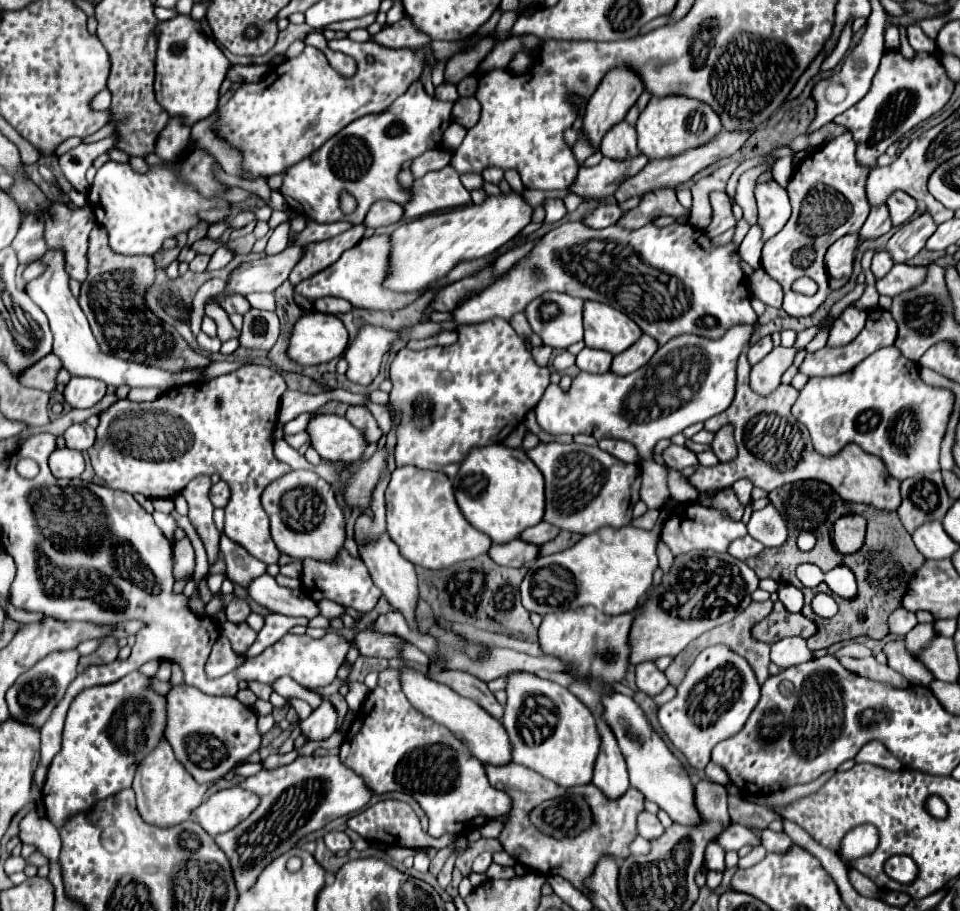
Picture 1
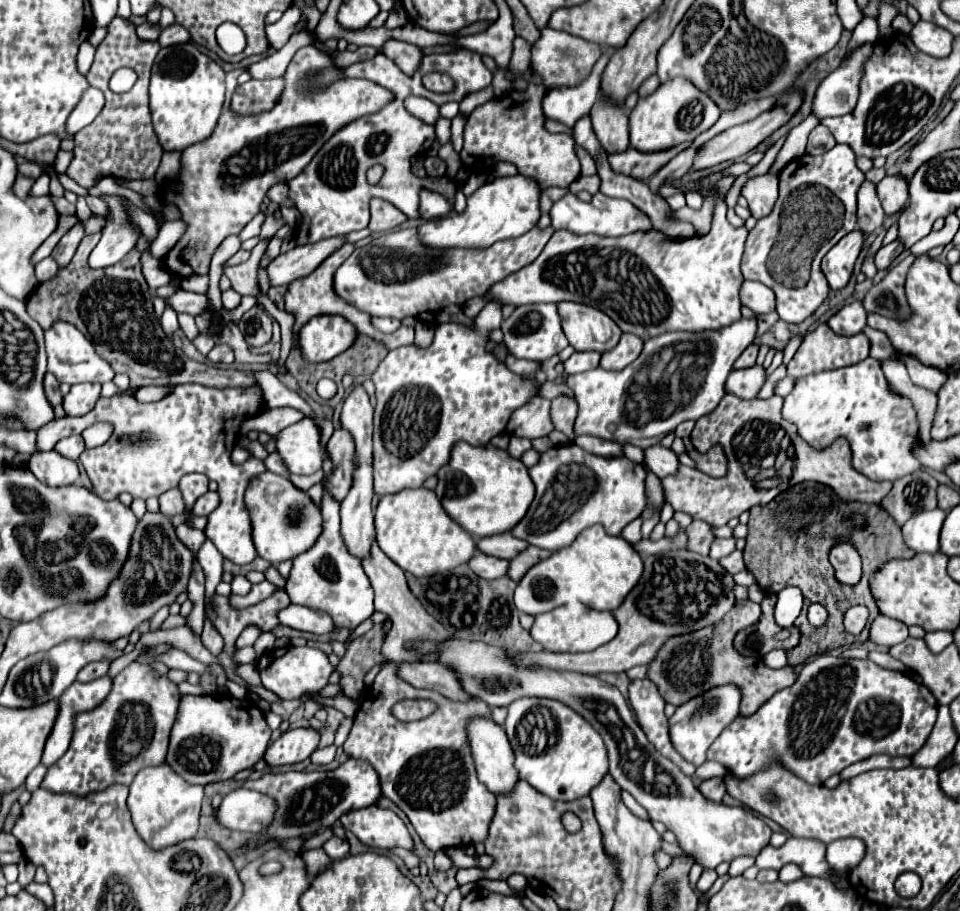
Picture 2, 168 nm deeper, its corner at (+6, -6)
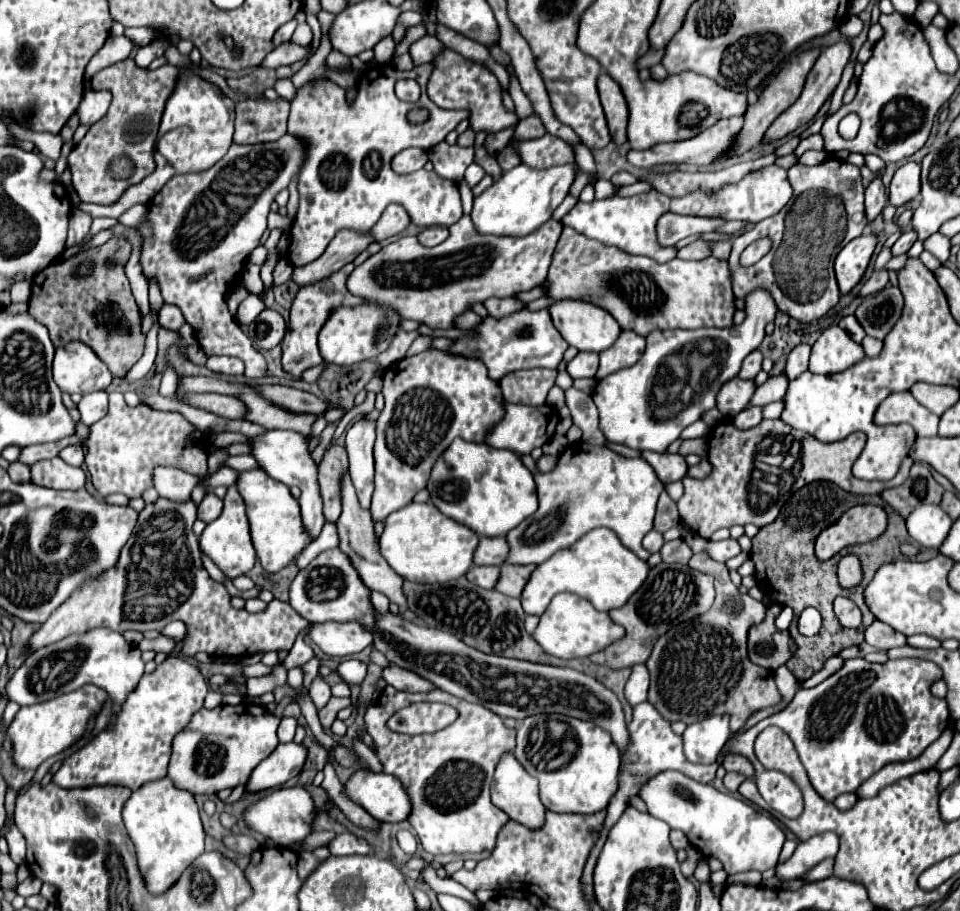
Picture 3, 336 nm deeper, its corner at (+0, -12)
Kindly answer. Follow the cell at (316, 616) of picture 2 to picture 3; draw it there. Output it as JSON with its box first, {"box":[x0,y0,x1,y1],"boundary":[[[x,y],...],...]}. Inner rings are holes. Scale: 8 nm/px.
{"box":[309,623,373,657],"boundary":[[[315,623],[309,637],[331,657],[349,657],[373,645],[373,635],[359,623]]]}

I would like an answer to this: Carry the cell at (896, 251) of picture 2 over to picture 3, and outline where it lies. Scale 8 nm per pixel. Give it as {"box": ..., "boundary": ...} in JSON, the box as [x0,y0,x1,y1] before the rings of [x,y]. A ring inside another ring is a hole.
{"box":[893,229,917,255],"boundary":[[[913,229],[905,231],[905,233],[897,239],[897,243],[893,245],[893,255],[903,255],[903,253],[907,253],[915,241],[917,241],[915,231],[913,231]]]}

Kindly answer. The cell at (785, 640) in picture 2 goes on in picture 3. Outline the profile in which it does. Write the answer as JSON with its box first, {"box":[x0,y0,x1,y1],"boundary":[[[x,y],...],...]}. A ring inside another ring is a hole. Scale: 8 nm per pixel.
{"box":[749,603,797,671],"boundary":[[[771,603],[767,607],[767,617],[749,629],[749,659],[769,671],[785,665],[797,651],[789,631],[779,631],[775,627],[775,617],[779,611],[781,605]]]}

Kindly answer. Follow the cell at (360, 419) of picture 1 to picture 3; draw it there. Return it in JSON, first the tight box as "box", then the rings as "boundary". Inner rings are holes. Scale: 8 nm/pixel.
{"box":[319,445,347,523],"boundary":[[[341,445],[327,449],[319,465],[319,491],[323,499],[323,515],[335,523],[341,515],[341,475],[347,471],[347,451]]]}

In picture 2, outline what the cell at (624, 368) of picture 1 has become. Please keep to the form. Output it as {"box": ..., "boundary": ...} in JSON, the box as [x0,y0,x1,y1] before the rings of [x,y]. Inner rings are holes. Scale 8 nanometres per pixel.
{"box":[601,333,643,371],"boundary":[[[623,333],[617,347],[603,353],[601,367],[607,371],[621,371],[641,355],[641,349],[643,349],[643,341],[639,337],[631,333]]]}

